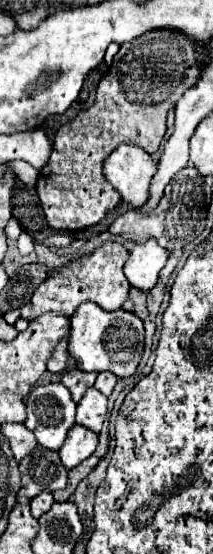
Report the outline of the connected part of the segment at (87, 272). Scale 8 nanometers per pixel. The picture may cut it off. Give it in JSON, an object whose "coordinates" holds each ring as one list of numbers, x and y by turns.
{"coordinates":[[104,242,100,248,90,252,88,256,80,256,76,260,66,262,64,266,58,268,54,276,50,276,46,282,42,282,30,302,26,302,20,308,20,316,26,320,32,320,44,312,58,310,64,312,64,316,72,316,76,308,84,302,94,302,104,310,118,310,128,298,130,284,122,274,122,266,128,260,128,250,120,242]]}

